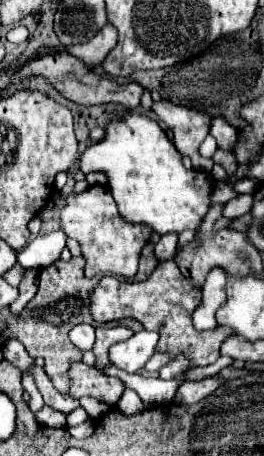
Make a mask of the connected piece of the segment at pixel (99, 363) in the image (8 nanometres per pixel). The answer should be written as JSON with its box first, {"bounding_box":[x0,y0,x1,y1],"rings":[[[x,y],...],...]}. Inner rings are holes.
{"bounding_box":[93,327,133,373],"rings":[[[99,327],[97,329],[97,341],[93,347],[95,353],[95,369],[99,369],[101,373],[105,373],[107,367],[111,367],[111,359],[109,359],[109,347],[115,341],[125,341],[133,335],[133,331],[129,327]]]}

